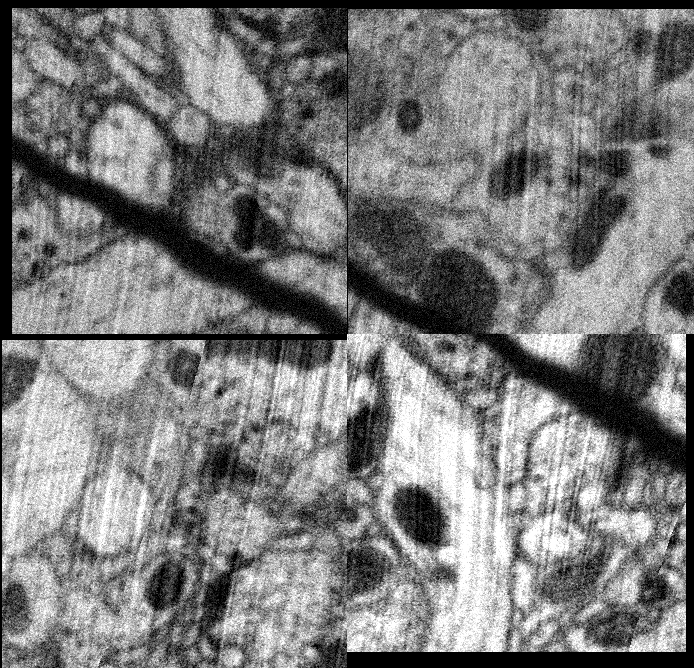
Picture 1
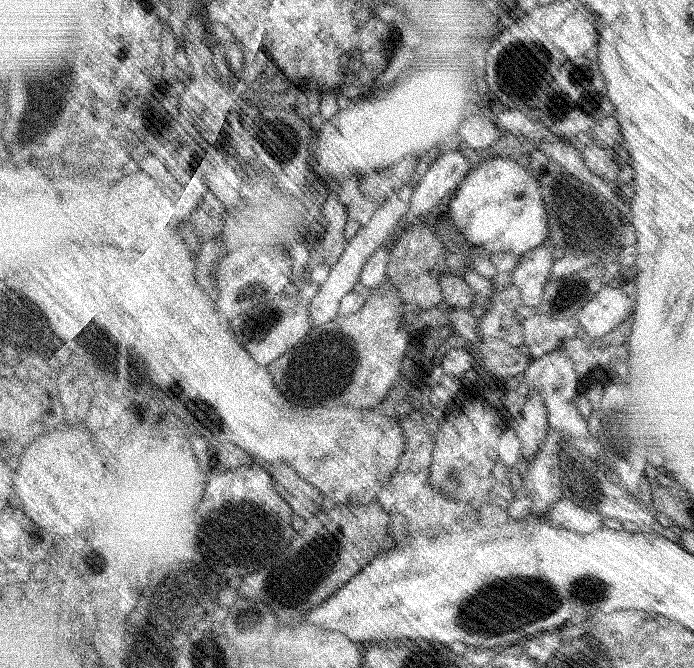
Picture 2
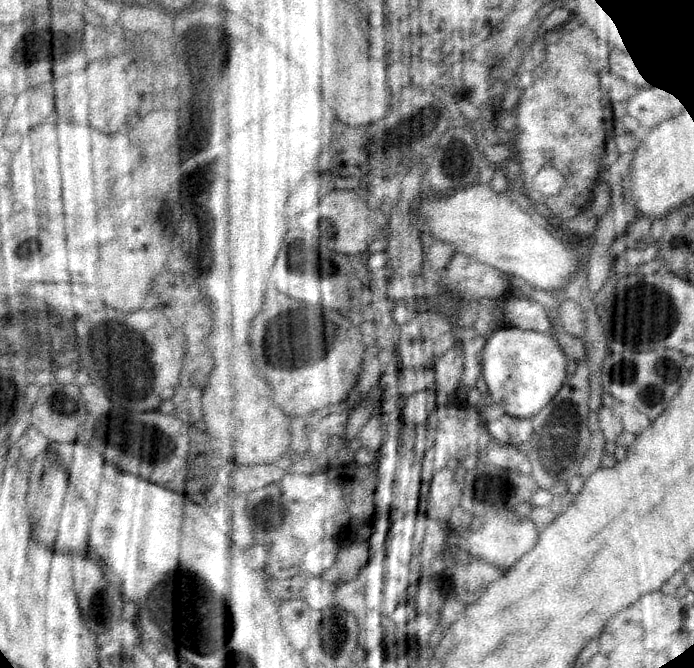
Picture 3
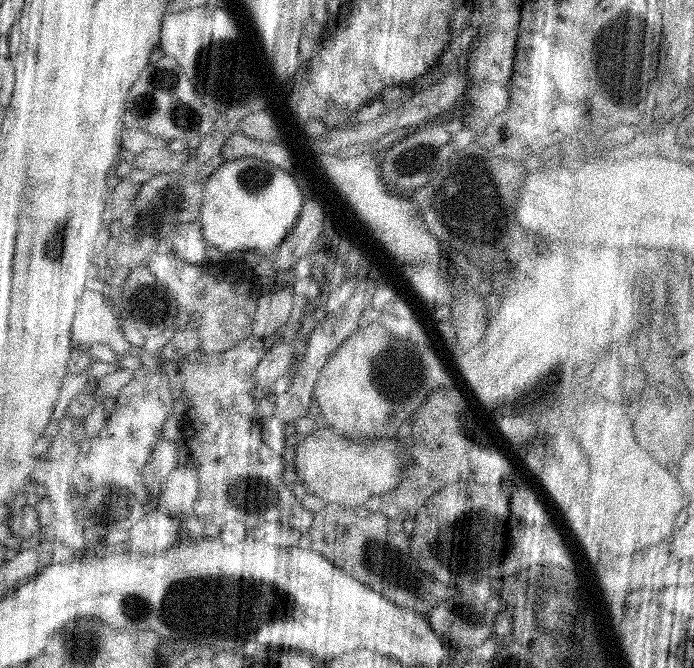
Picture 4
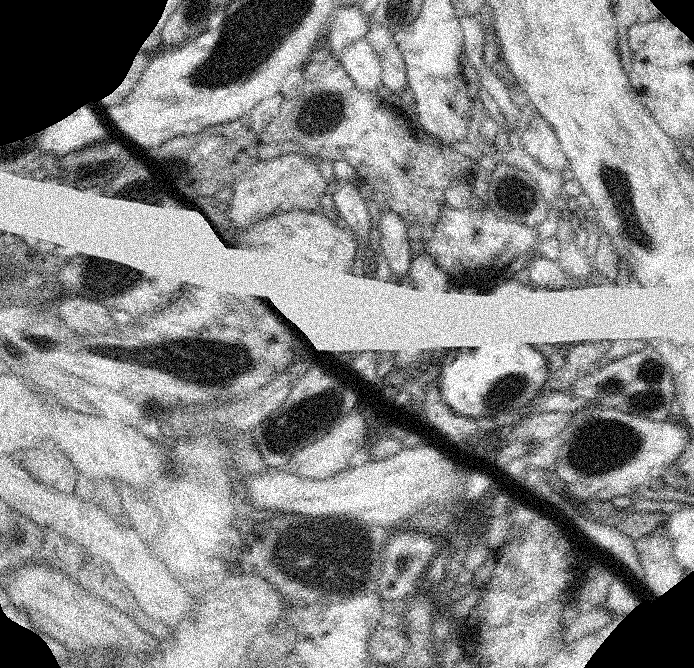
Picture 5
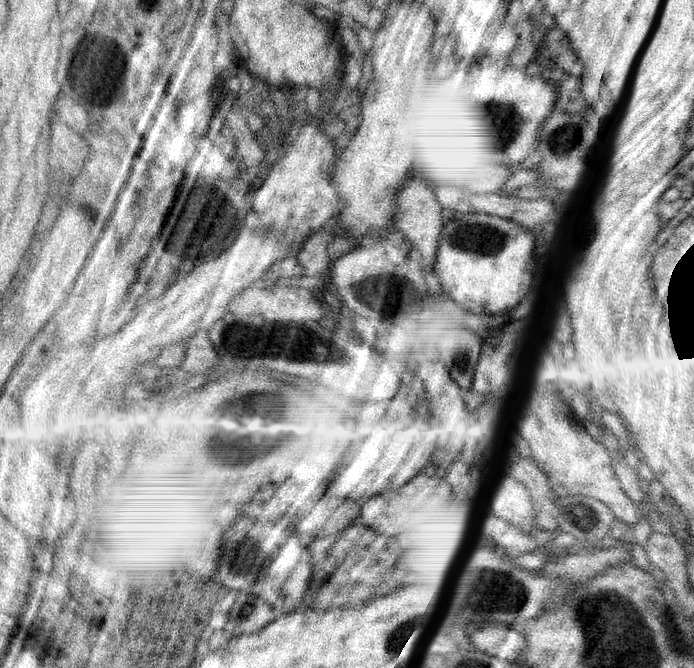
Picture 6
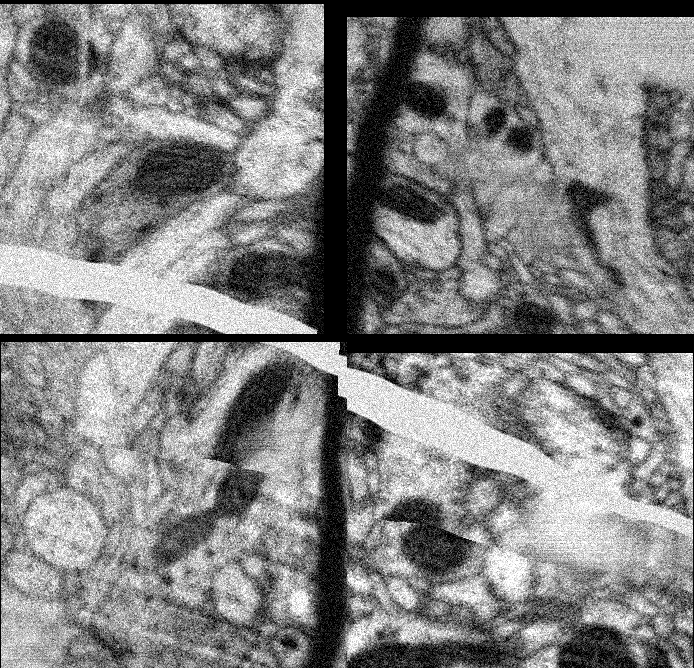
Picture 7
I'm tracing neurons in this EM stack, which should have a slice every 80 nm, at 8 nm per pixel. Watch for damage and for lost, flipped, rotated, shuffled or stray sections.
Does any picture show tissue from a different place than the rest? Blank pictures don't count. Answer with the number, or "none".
none

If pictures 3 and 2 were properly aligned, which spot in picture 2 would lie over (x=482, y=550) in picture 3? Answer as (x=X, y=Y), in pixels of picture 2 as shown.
(x=598, y=334)

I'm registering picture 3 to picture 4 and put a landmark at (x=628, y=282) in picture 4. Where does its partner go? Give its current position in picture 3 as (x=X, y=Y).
(x=244, y=63)

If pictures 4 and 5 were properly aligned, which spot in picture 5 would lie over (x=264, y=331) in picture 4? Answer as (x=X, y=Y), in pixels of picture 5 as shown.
(x=425, y=251)

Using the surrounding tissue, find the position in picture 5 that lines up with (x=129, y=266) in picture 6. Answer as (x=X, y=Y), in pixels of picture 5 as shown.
(x=224, y=553)

